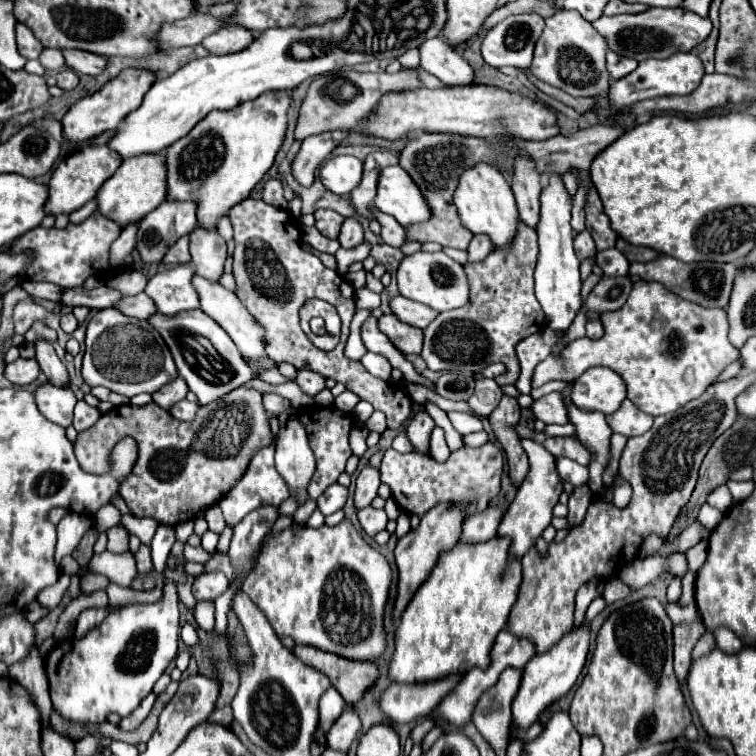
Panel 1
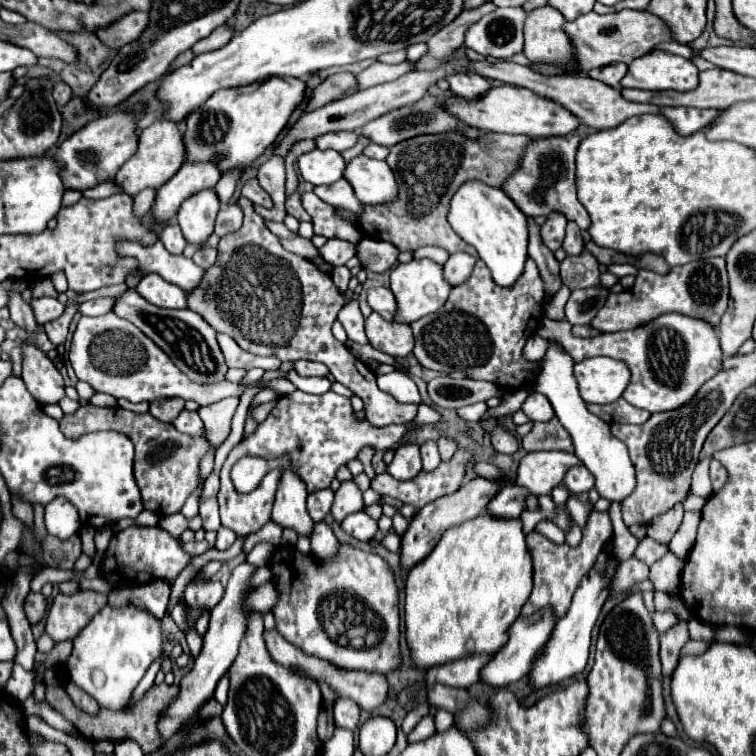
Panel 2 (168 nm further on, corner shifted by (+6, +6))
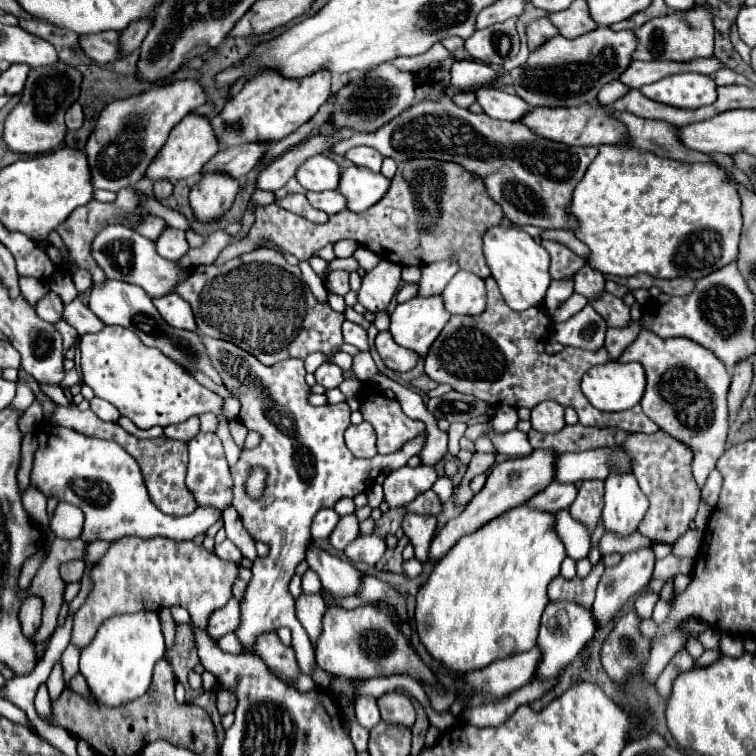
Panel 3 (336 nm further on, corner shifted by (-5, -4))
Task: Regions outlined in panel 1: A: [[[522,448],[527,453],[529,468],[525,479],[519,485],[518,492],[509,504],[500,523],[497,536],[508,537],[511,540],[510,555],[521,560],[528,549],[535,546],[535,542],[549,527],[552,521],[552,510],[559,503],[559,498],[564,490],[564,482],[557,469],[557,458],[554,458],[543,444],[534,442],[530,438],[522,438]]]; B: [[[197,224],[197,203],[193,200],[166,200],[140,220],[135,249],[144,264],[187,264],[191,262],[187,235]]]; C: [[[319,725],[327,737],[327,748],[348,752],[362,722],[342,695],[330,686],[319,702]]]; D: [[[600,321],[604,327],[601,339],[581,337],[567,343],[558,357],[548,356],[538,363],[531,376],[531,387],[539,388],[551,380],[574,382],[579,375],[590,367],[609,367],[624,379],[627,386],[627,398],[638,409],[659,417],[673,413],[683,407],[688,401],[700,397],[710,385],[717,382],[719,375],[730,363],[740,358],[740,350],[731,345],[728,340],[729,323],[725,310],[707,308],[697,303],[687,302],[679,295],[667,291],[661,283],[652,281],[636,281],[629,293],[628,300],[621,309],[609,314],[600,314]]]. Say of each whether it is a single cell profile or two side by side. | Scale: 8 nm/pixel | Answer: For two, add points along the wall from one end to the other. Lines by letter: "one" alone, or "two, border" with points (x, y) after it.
A: one
B: two, border (186, 236), (183, 235), (163, 255), (163, 261)
C: two, border (347, 706), (334, 721), (326, 736)
D: one

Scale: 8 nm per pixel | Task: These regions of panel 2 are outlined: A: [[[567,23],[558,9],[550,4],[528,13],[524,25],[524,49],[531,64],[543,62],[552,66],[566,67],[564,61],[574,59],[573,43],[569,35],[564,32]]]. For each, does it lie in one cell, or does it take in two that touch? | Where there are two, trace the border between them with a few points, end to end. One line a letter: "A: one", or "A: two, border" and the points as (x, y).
A: one

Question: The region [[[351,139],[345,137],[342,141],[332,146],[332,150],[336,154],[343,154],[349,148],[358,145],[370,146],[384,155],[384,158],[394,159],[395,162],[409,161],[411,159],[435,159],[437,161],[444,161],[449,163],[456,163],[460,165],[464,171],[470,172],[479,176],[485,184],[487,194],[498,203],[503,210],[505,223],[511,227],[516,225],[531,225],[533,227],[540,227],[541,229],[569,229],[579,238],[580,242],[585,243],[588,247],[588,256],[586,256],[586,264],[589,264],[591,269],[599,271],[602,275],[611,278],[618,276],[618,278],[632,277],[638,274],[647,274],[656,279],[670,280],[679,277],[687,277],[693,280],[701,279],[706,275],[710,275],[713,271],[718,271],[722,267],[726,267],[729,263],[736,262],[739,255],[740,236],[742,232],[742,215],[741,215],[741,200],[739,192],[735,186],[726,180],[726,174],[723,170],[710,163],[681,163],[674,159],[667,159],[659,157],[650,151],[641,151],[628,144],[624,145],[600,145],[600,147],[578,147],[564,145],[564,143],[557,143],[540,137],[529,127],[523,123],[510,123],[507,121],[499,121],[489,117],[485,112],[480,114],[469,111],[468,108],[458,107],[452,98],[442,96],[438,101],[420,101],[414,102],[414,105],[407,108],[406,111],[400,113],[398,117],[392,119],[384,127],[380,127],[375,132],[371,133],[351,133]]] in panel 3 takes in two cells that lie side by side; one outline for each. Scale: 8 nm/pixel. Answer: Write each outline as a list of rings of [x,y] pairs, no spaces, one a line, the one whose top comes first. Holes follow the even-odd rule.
[[[442,96],[438,101],[414,102],[414,105],[400,113],[384,127],[371,133],[351,133],[332,146],[336,154],[343,154],[358,145],[370,146],[395,162],[411,159],[435,159],[460,165],[464,171],[479,176],[485,184],[487,194],[503,210],[505,223],[511,227],[531,225],[541,229],[569,229],[576,226],[576,220],[568,216],[567,206],[571,202],[573,189],[583,179],[591,162],[598,155],[598,147],[578,147],[564,145],[540,137],[523,123],[510,123],[458,107],[452,98]]]
[[[628,144],[624,145],[600,145],[598,147],[598,155],[589,165],[583,179],[577,183],[573,189],[571,202],[567,206],[568,216],[574,217],[576,226],[572,228],[572,233],[579,238],[580,242],[585,243],[588,247],[588,256],[586,256],[586,264],[591,269],[599,271],[602,275],[611,278],[632,277],[638,274],[647,274],[656,279],[670,280],[679,277],[687,277],[693,280],[701,279],[706,275],[710,275],[713,271],[718,271],[722,267],[726,267],[729,263],[736,262],[739,255],[740,236],[742,232],[742,215],[741,200],[739,192],[735,186],[726,180],[726,174],[723,170],[710,163],[681,163],[674,159],[659,157],[650,151],[641,151]]]

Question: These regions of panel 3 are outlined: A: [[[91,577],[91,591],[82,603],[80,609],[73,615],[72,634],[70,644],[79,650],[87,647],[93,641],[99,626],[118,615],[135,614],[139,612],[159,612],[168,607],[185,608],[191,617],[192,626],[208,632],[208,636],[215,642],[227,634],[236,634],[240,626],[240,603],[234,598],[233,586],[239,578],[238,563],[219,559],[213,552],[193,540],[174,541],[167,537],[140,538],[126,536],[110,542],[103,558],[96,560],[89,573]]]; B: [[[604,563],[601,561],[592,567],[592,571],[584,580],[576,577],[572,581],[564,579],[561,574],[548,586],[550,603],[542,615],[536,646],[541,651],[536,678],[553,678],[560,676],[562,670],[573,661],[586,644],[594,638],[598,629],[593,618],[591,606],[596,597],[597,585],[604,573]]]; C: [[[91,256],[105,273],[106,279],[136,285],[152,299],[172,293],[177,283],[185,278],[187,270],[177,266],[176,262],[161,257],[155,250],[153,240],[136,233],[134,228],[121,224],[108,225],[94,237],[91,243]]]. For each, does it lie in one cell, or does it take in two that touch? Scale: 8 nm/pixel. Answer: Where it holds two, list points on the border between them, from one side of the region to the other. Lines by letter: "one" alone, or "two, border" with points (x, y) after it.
A: two, border (233, 598), (217, 608), (209, 616), (207, 631)
B: two, border (550, 602), (567, 600), (590, 608)
C: one

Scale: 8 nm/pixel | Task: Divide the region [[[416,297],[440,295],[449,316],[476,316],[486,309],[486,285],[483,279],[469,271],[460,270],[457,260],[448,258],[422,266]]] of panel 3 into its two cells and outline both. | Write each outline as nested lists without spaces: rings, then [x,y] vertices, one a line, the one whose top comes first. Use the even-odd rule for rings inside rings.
[[[454,258],[433,262],[422,266],[422,276],[416,297],[431,297],[440,295],[452,277],[460,271],[460,265]]]
[[[460,270],[440,293],[449,316],[476,316],[486,309],[486,285],[483,279]]]

